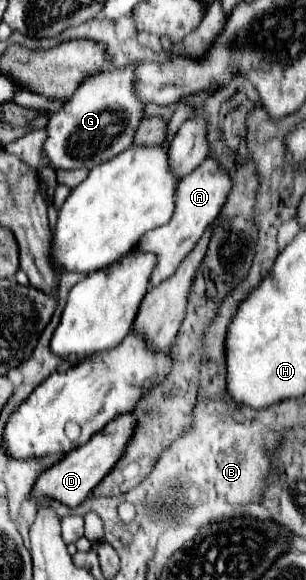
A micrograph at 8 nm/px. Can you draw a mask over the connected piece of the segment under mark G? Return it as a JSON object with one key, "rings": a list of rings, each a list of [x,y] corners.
{"rings":[[[126,65],[122,69],[112,67],[104,73],[88,77],[72,99],[50,117],[44,151],[54,169],[92,169],[134,143],[134,133],[142,123],[146,109],[146,103],[136,93],[134,69],[134,65]]]}

